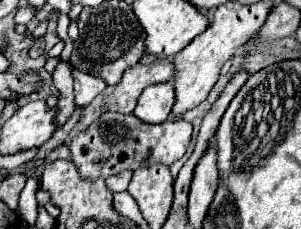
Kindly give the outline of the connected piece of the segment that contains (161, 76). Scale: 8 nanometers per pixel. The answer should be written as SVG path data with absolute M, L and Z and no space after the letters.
M156 59L152 65L134 65L124 71L120 83L114 87L114 91L104 101L104 111L118 111L118 113L132 113L134 105L140 97L140 93L148 85L174 81L174 65L170 59Z

